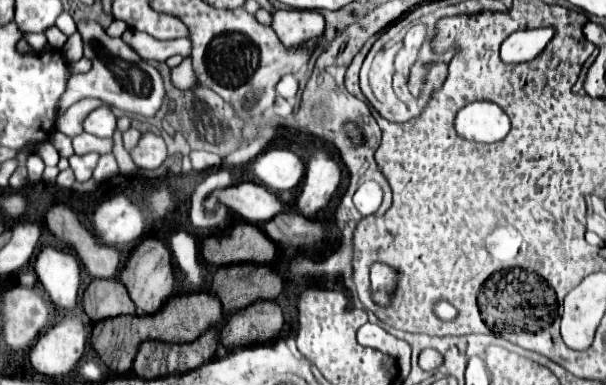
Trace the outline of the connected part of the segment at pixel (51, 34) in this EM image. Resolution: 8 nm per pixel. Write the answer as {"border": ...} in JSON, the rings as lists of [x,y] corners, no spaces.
{"border":[[[56,25],[48,28],[46,31],[46,39],[48,39],[48,43],[57,49],[62,49],[64,43],[66,43],[68,37],[62,33]]]}

